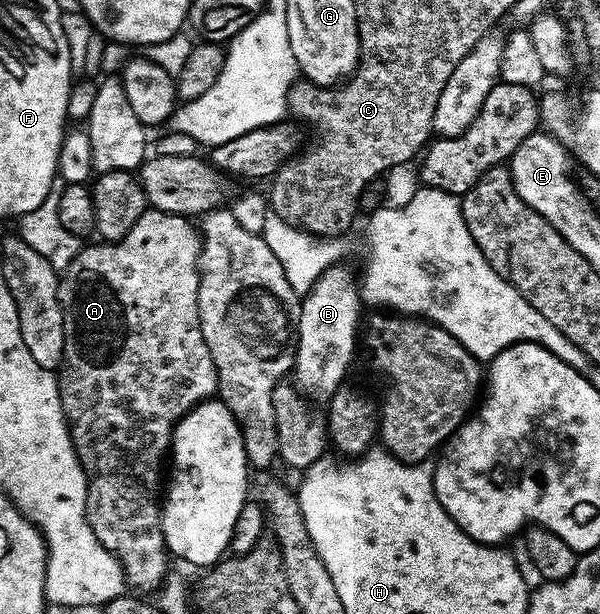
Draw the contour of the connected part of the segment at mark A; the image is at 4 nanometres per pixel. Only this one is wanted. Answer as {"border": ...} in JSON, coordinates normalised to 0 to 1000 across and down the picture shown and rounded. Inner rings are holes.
{"border":[[[247,342],[228,355],[222,375],[208,381],[208,388],[190,394],[157,394],[133,402],[117,433],[103,445],[98,464],[98,497],[105,502],[105,529],[108,531],[108,570],[105,591],[95,606],[102,661],[112,678],[112,691],[118,699],[118,725],[125,730],[128,746],[145,774],[145,849],[162,870],[162,883],[175,889],[198,912],[205,923],[205,941],[218,951],[227,966],[257,966],[270,959],[280,943],[278,912],[282,901],[278,884],[272,875],[268,857],[268,801],[265,795],[265,761],[275,756],[285,733],[285,712],[292,708],[292,694],[325,663],[340,651],[353,650],[365,629],[365,611],[358,601],[355,583],[348,577],[348,564],[332,534],[332,459],[335,454],[335,419],[338,414],[338,386],[333,373],[325,371],[310,352]],[[165,710],[165,730],[145,730],[152,717]]]}

